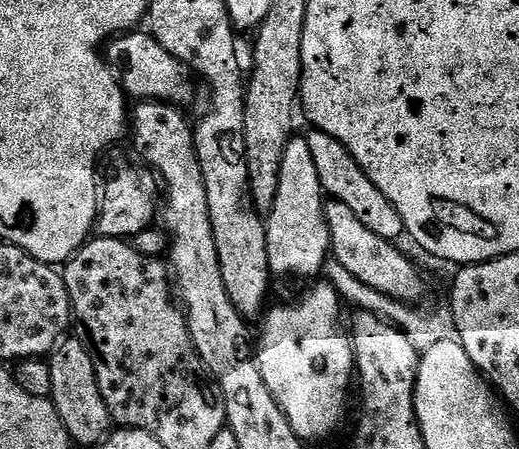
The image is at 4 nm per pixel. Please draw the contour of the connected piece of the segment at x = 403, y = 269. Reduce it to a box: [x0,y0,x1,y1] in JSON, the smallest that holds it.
[325,198,425,305]

